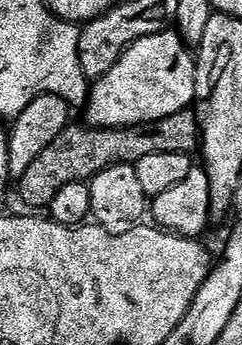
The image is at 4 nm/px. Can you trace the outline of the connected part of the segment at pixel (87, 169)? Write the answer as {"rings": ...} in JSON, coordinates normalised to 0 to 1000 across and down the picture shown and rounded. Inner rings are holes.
{"rings":[[[806,319],[740,322],[632,357],[566,368],[384,368],[285,362],[264,383],[124,475],[124,490],[74,522],[83,577],[116,600],[211,603],[223,571],[256,536],[372,525],[405,499],[479,472],[558,478],[587,455],[632,443],[769,443],[793,449],[826,426],[826,357]],[[806,432],[806,435],[802,435]]]}

